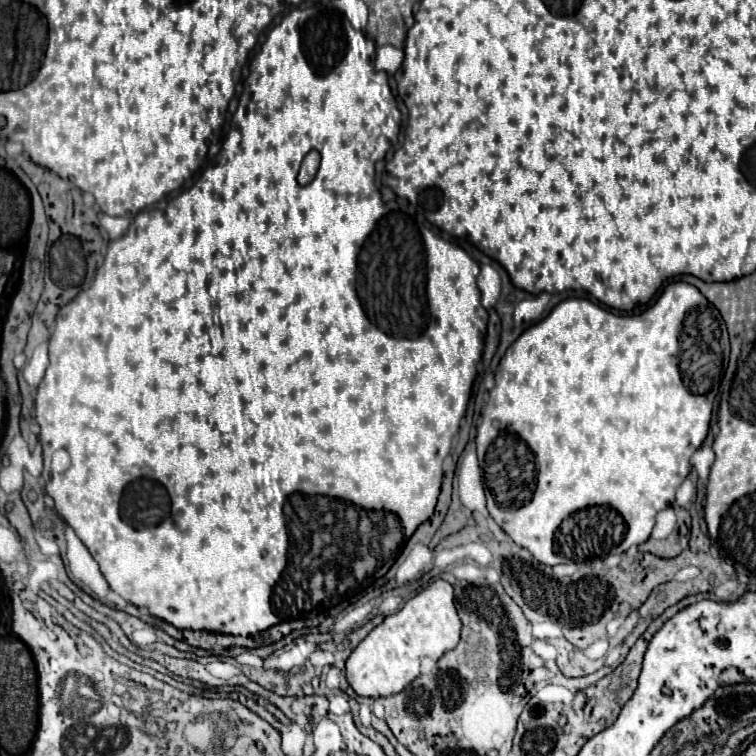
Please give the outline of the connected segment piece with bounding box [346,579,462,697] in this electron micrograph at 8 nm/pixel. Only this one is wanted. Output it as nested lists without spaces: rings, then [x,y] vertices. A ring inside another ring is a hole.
[[[436,579],[360,641],[346,661],[346,679],[362,697],[388,697],[400,693],[420,675],[420,661],[424,657],[432,657],[436,661],[458,645],[460,629],[462,623],[454,607],[452,585]]]

